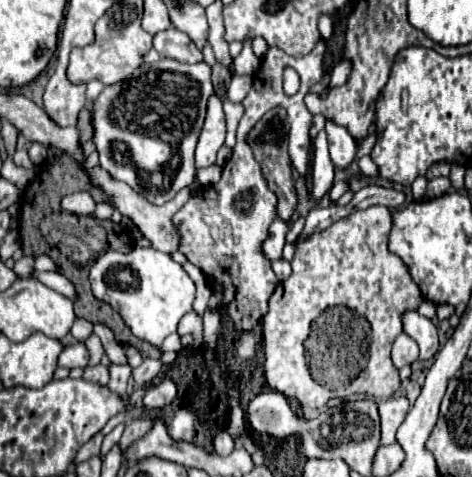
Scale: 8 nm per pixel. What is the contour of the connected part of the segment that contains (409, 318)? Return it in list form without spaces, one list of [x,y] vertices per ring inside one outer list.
[[[406,312],[404,314],[404,332],[416,340],[418,348],[420,348],[420,362],[432,360],[434,354],[438,352],[438,334],[436,334],[436,326],[432,324],[432,320],[420,316],[418,312]]]

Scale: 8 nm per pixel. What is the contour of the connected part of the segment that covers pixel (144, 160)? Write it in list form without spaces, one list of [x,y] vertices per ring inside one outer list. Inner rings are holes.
[[[162,58],[154,64],[142,64],[130,78],[122,80],[122,82],[116,82],[112,86],[106,86],[100,96],[94,100],[94,144],[96,144],[96,150],[100,152],[100,166],[106,168],[110,172],[112,178],[116,180],[122,180],[126,182],[132,190],[136,190],[138,194],[142,194],[148,202],[152,204],[166,204],[170,202],[182,188],[190,186],[190,182],[194,182],[196,178],[196,166],[194,166],[194,150],[196,150],[196,142],[198,142],[198,136],[200,136],[200,130],[202,130],[202,122],[204,122],[204,116],[206,116],[206,102],[212,94],[212,82],[210,82],[210,66],[206,62],[196,62],[196,64],[184,64],[184,62],[178,62],[178,60],[170,60],[170,58]]]

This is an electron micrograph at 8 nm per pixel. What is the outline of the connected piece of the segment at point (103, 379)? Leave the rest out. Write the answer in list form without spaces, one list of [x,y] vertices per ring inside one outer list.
[[[98,364],[98,366],[88,366],[84,368],[84,378],[90,382],[98,382],[98,384],[108,384],[108,370],[106,366]]]

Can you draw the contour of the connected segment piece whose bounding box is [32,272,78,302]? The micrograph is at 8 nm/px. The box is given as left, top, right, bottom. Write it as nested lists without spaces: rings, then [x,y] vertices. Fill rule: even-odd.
[[[34,272],[34,276],[32,276],[32,278],[40,280],[42,284],[46,284],[46,286],[50,286],[52,290],[60,292],[62,296],[70,298],[72,302],[78,298],[78,292],[76,292],[74,284],[72,284],[72,282],[70,282],[66,276],[58,274],[58,272]]]

